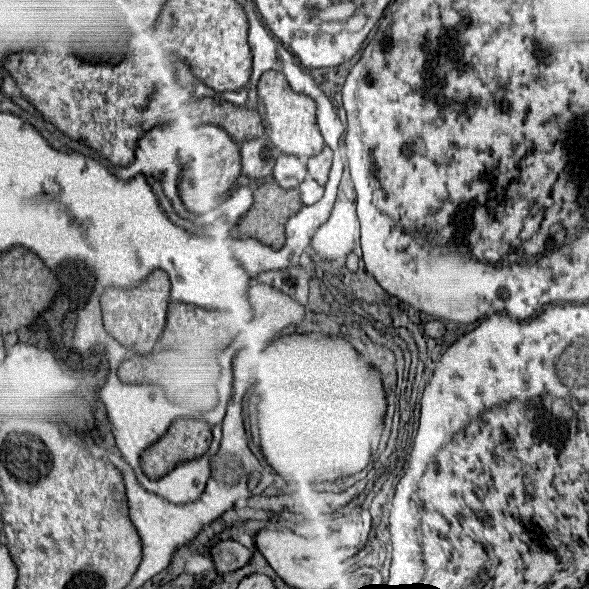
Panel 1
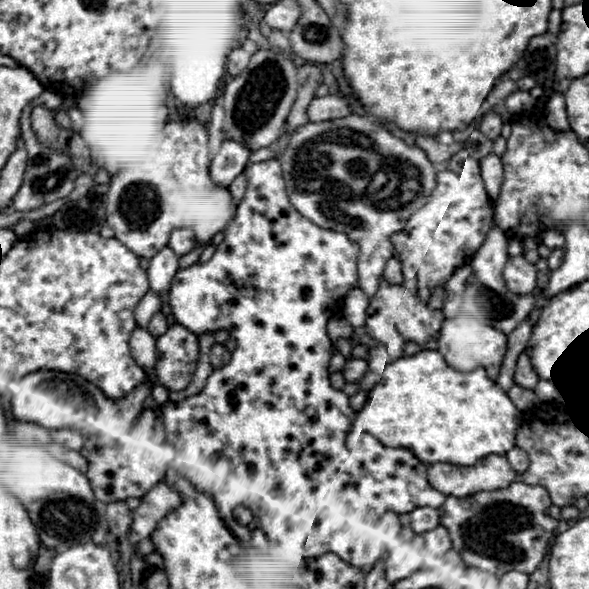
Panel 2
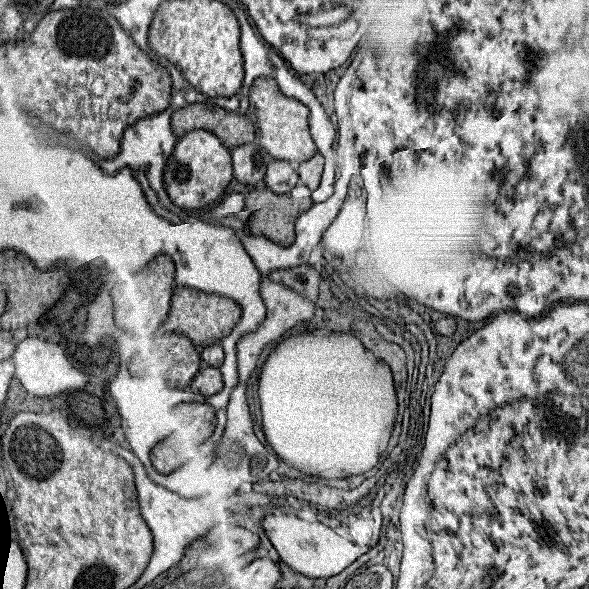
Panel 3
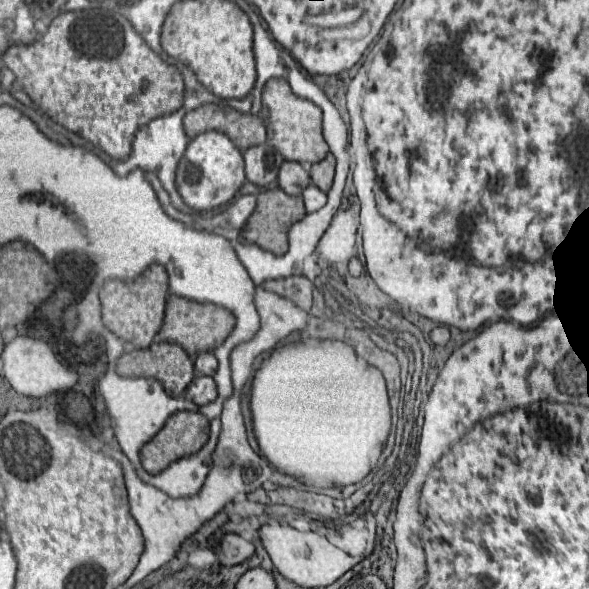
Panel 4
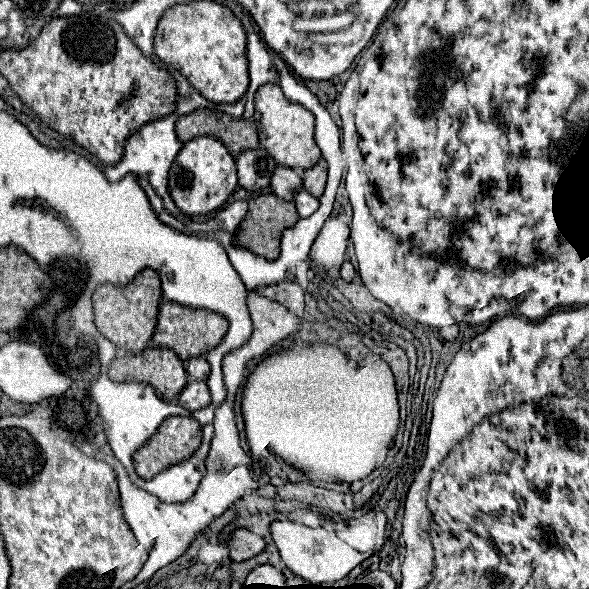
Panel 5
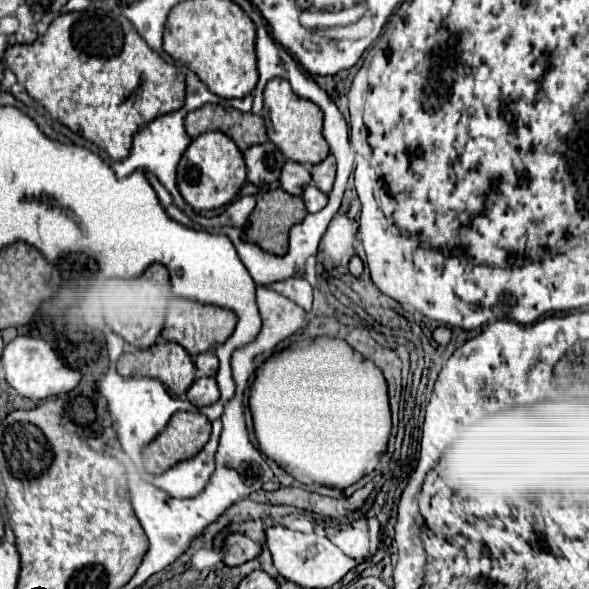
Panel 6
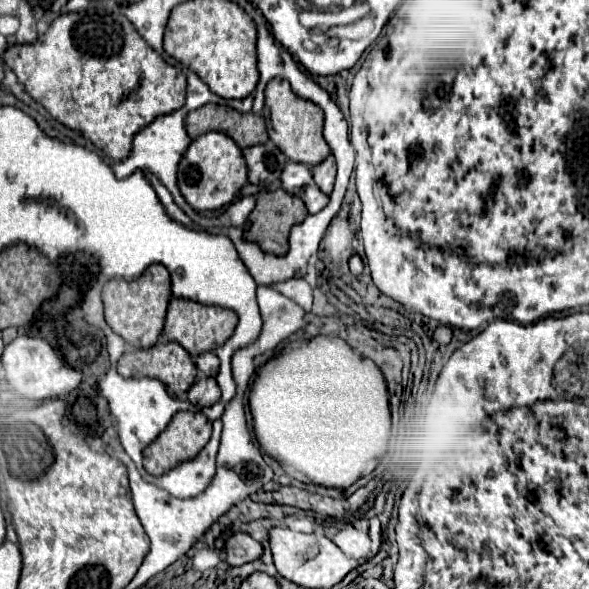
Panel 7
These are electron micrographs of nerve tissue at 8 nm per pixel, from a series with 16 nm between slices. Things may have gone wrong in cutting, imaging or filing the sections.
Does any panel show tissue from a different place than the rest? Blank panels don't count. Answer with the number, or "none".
2

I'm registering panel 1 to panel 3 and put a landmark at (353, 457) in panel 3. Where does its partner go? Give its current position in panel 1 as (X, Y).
(343, 459)

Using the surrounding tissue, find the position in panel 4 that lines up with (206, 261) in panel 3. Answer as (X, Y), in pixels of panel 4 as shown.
(199, 270)

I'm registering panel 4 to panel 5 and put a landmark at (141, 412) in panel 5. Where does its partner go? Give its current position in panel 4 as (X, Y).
(149, 407)

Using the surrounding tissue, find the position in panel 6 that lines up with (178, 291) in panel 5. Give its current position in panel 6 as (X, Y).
(186, 286)

